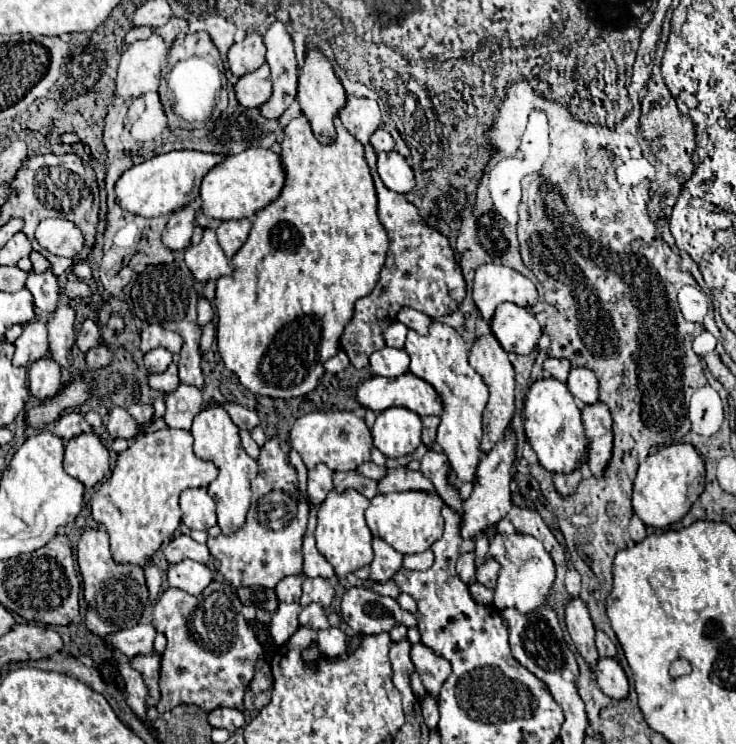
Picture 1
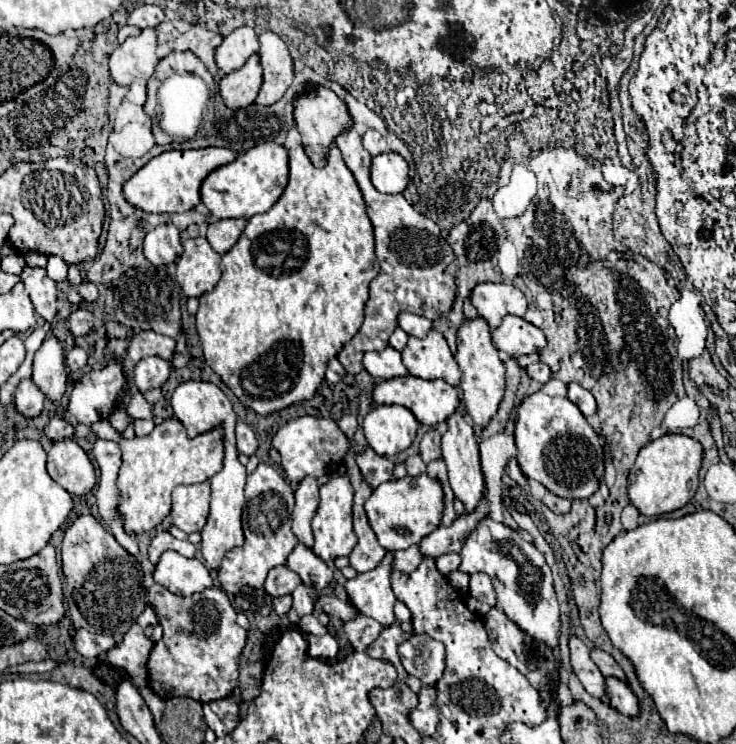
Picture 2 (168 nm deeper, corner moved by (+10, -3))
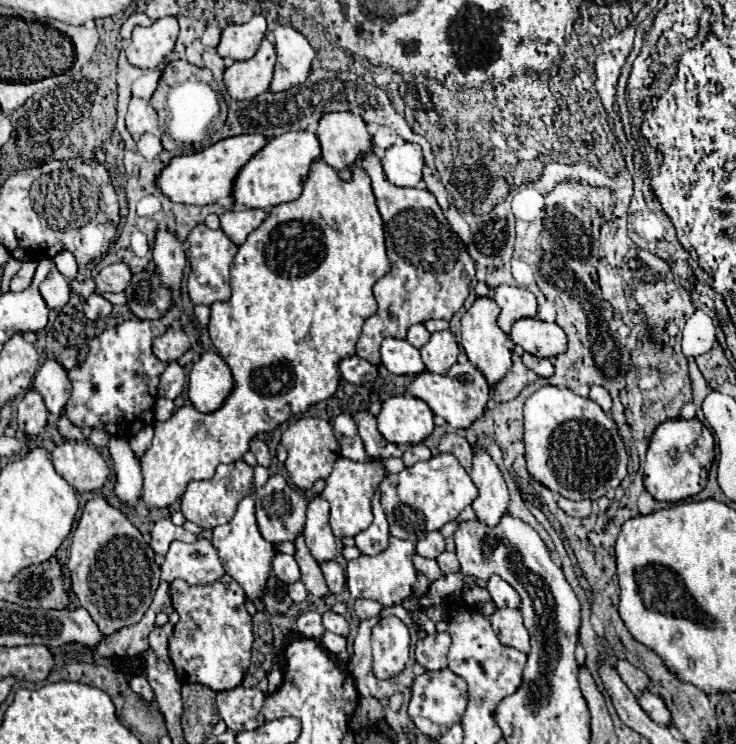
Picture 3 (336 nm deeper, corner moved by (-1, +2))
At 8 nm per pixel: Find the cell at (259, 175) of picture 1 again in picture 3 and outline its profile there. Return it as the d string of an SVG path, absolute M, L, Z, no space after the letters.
M288 131L280 137L274 137L260 149L238 173L234 181L234 199L238 207L254 209L272 209L274 205L296 201L302 193L302 185L308 179L310 165L322 157L320 141L316 133L310 131Z

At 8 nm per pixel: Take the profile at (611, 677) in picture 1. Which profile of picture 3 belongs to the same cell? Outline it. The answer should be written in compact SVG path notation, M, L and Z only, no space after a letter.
M652 691L640 695L640 697L638 697L638 703L640 703L640 707L652 717L652 721L656 721L658 725L666 725L666 727L668 727L668 725L672 723L672 715L670 715L664 699L658 697L658 695L654 695Z

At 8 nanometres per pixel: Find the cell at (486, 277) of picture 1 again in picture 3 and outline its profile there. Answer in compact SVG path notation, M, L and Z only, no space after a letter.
M500 285L496 287L494 301L500 305L500 315L498 315L498 327L508 335L512 325L518 319L524 317L534 317L536 315L536 297L522 287L510 287L510 285Z

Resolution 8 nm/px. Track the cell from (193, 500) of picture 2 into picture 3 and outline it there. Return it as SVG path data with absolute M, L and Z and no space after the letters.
M242 459L234 463L220 463L212 479L188 483L188 489L180 501L182 513L186 521L192 521L202 529L214 529L216 525L224 525L234 517L238 503L252 493L252 485L254 485L254 467L250 467Z

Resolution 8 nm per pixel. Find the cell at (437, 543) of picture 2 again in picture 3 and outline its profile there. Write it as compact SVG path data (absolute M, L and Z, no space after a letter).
M432 531L428 533L418 545L416 545L416 553L428 559L436 559L440 553L444 551L444 537L440 535L440 531Z

